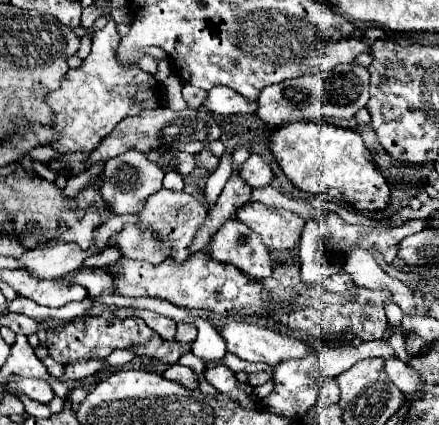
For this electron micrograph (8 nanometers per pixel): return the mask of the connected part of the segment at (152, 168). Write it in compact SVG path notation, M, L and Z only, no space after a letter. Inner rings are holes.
M129 150L113 160L107 160L107 164L103 168L103 176L105 176L105 180L103 180L101 192L103 192L103 198L111 204L111 210L115 214L139 214L141 208L145 206L145 200L151 194L161 190L165 172L155 162L147 160L145 154Z

